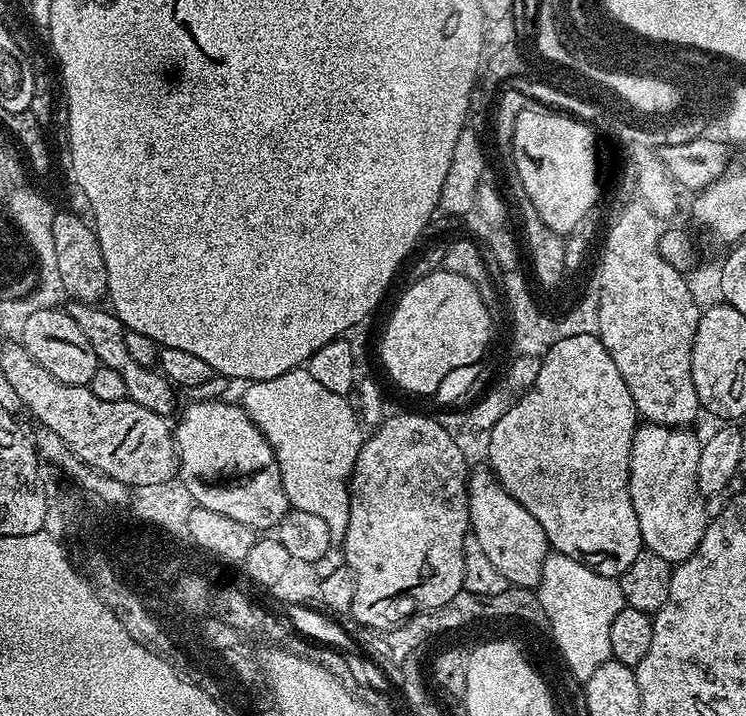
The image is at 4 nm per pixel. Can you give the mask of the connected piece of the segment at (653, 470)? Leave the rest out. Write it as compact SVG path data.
M641 423L632 439L630 450L630 470L628 489L630 502L634 502L634 514L638 514L638 530L642 530L644 548L666 558L673 566L682 563L702 542L702 534L708 528L709 518L704 509L705 497L698 486L698 458L700 457L701 437L696 437L687 427L667 428L661 424Z

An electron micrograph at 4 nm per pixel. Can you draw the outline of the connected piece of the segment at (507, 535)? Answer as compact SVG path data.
M480 466L468 477L468 522L470 533L478 538L483 553L494 562L494 567L499 573L504 574L509 585L518 588L539 589L542 578L542 566L546 562L550 545L542 526L538 526L538 518L526 510L516 501L505 488L500 485L498 478L487 467Z

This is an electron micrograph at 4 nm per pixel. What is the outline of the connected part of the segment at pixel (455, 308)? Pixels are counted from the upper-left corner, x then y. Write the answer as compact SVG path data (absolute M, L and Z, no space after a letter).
M432 272L421 280L413 279L412 285L400 296L388 325L384 328L384 337L380 340L380 360L388 371L388 376L400 388L408 392L417 392L420 396L428 396L431 392L441 390L447 381L451 368L456 364L468 364L469 358L478 355L478 350L490 342L492 335L487 325L487 317L482 313L483 302L474 286L466 283L462 274L449 272Z

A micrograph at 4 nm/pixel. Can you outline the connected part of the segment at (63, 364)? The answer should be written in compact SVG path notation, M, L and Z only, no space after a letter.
M59 308L34 311L34 314L31 314L24 323L24 328L20 333L20 343L34 358L34 362L50 370L54 378L67 384L91 385L98 361L86 334L78 330L78 322L74 322L74 318L70 318L67 311Z

